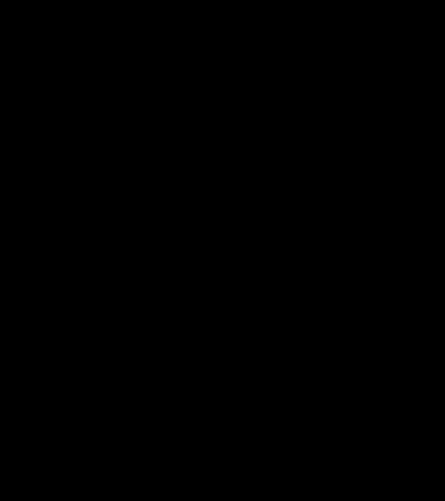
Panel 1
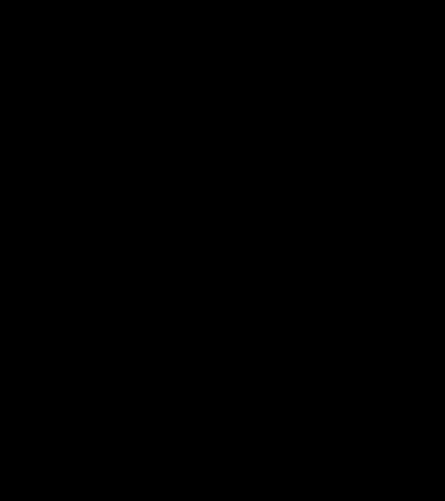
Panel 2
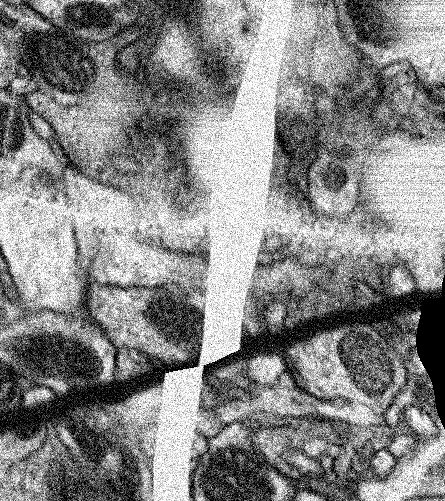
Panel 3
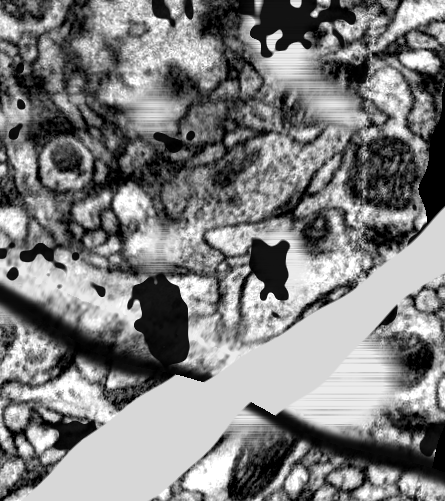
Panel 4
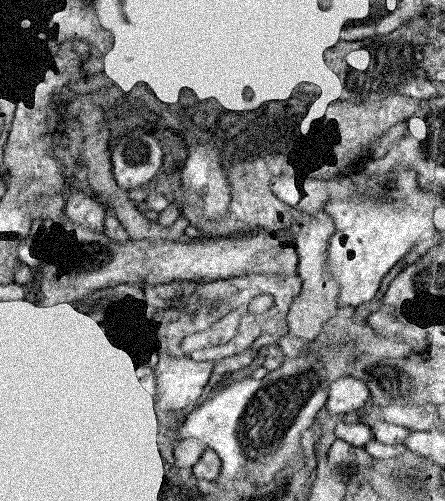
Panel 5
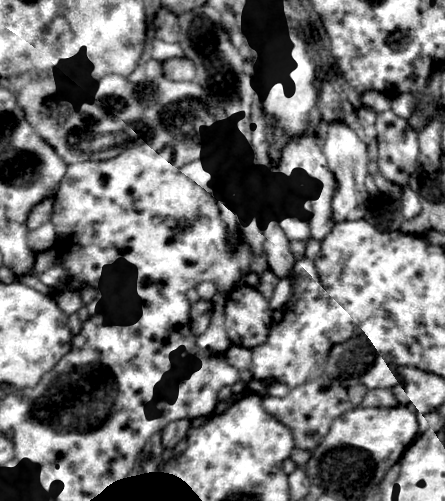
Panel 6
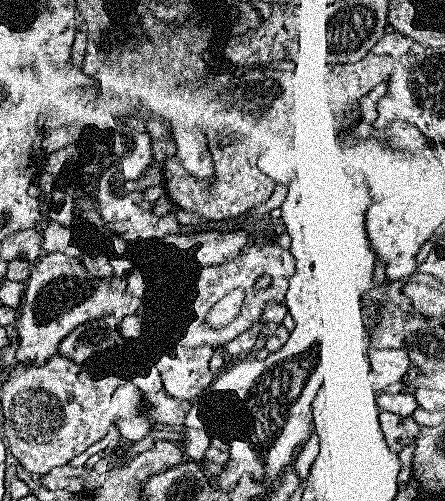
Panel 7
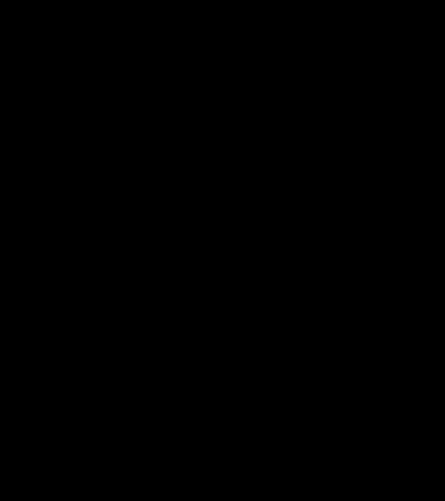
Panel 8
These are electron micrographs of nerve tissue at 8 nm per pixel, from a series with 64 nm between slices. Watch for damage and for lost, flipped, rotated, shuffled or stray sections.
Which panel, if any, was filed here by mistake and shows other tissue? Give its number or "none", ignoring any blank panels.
6

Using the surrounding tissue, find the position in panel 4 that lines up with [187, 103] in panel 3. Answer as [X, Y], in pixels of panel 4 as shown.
[184, 126]

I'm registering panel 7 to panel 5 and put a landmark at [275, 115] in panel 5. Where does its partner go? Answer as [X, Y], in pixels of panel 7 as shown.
[230, 87]

